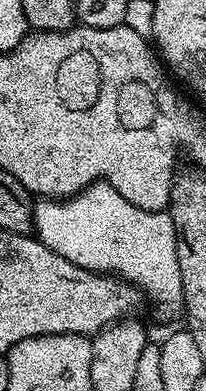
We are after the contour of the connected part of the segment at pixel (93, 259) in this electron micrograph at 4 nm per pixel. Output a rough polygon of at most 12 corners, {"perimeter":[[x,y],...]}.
{"perimeter":[[108,182],[36,201],[65,260],[183,310],[170,213]]}

